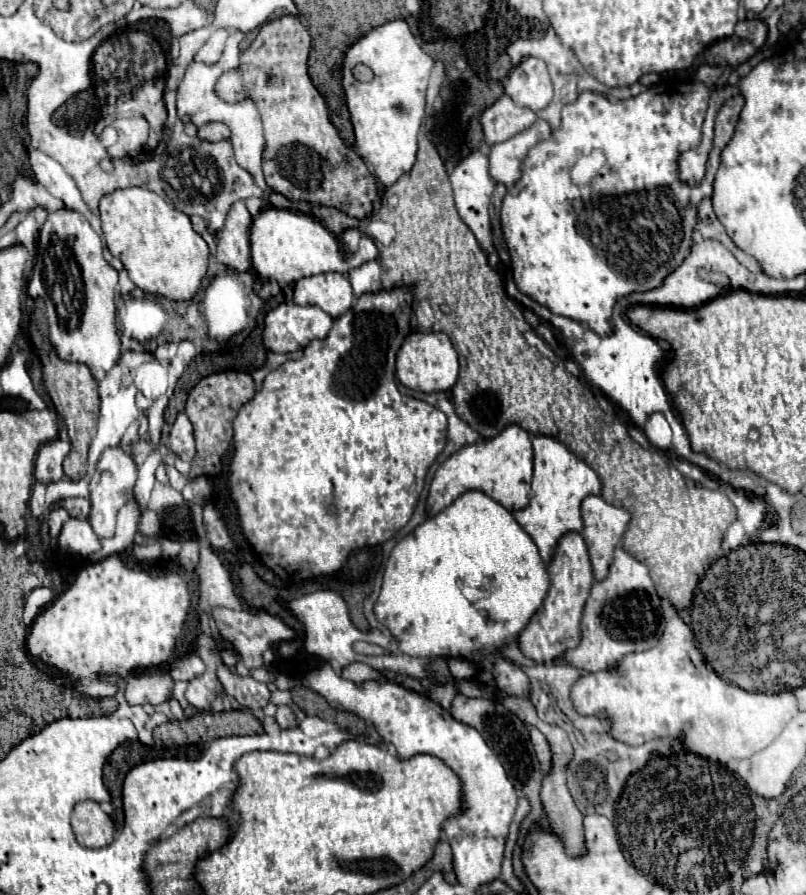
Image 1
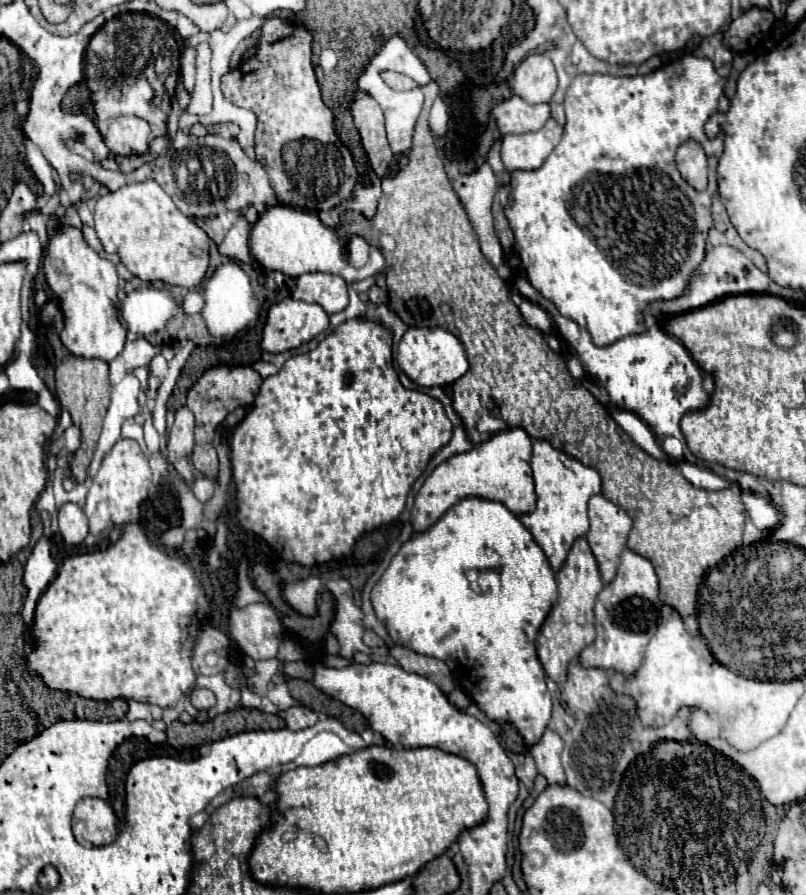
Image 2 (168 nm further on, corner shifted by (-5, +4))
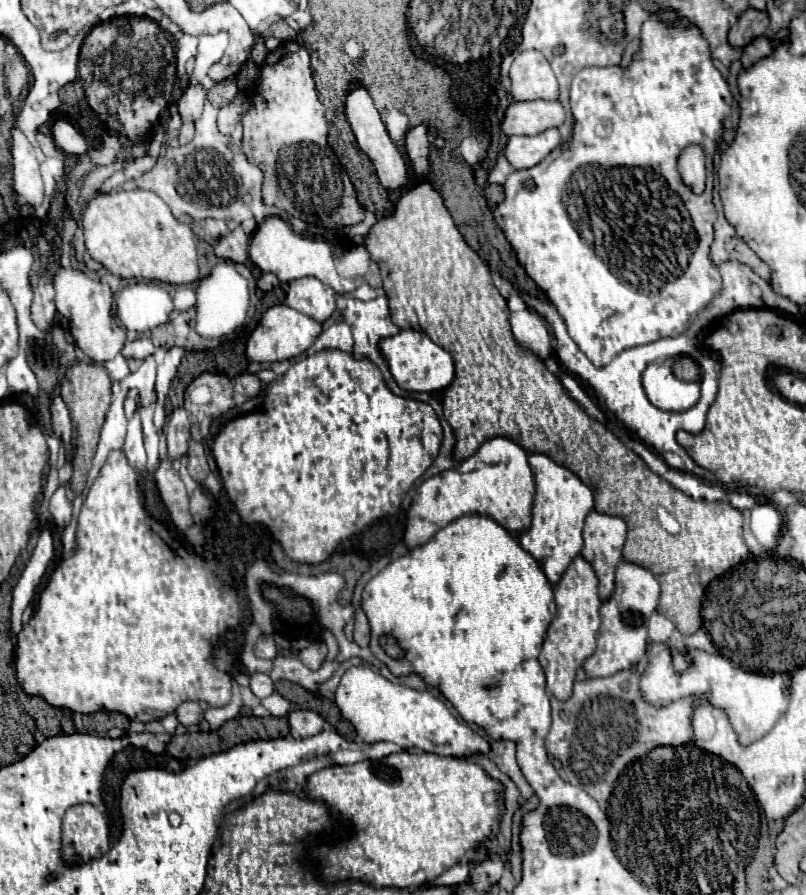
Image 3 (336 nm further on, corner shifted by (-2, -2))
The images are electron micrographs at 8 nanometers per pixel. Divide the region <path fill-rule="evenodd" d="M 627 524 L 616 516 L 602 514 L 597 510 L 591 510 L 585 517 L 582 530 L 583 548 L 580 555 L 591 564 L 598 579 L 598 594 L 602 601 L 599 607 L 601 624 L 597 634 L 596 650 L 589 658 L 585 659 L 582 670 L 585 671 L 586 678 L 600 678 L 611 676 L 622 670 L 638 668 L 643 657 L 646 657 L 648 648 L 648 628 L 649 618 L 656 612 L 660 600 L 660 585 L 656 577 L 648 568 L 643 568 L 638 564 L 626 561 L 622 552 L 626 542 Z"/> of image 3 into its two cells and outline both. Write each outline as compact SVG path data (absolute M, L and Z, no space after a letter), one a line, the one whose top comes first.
M591 510L585 517L582 530L583 548L580 555L591 564L598 579L598 594L601 601L607 600L613 594L617 566L623 561L622 552L626 542L627 524L616 516L602 514Z
M625 559L617 566L614 591L599 607L601 624L597 634L596 650L585 659L582 670L586 678L611 676L622 670L638 668L648 648L649 618L656 612L660 600L660 585L648 568Z

